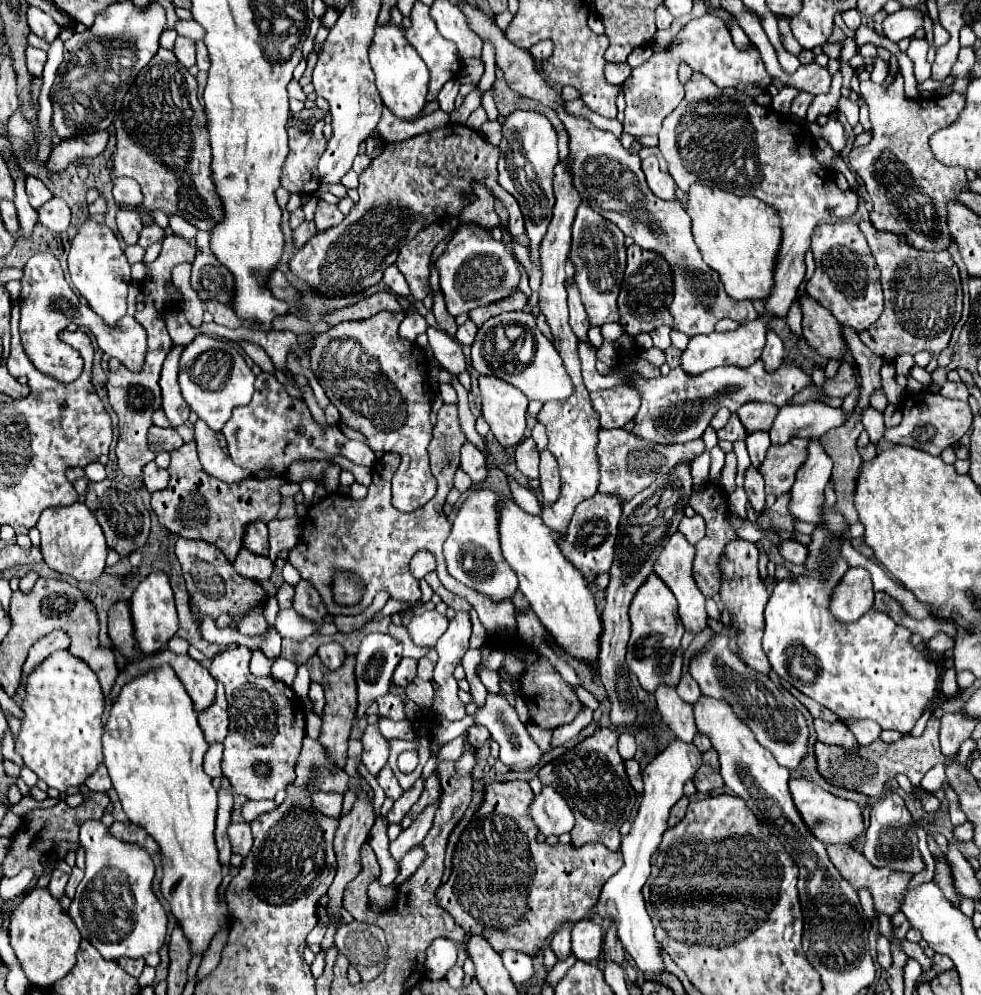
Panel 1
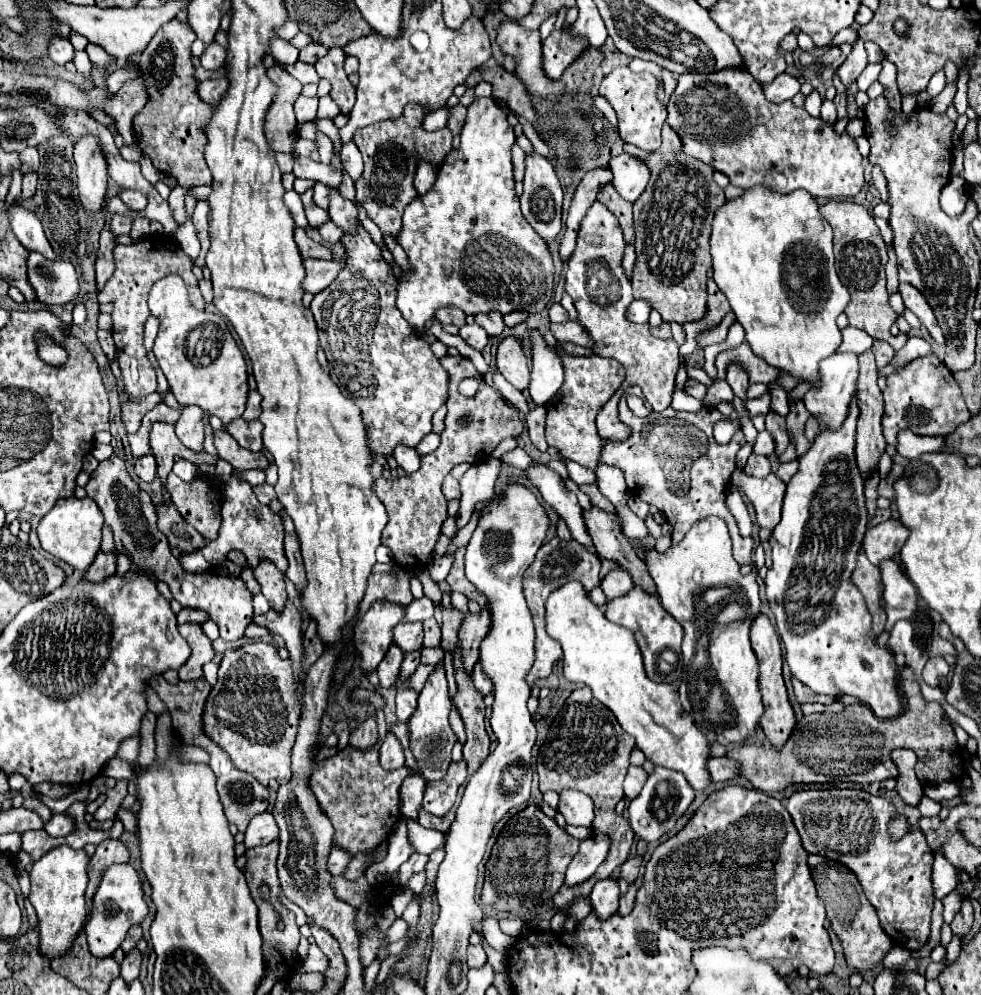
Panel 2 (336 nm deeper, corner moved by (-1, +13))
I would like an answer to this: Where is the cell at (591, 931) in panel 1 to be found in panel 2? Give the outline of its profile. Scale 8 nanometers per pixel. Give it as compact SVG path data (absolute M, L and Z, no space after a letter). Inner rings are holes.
M606 878L606 880L600 880L594 884L592 894L590 894L590 904L592 904L592 912L598 916L598 920L606 920L608 916L616 914L618 898L620 898L620 888L618 888L616 880Z

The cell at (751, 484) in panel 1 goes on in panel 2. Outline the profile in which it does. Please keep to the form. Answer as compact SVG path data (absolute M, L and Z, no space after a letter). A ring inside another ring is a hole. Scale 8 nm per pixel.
M750 454L746 466L744 466L744 472L748 476L754 476L754 478L762 478L770 472L770 460L766 456L758 456L758 454Z

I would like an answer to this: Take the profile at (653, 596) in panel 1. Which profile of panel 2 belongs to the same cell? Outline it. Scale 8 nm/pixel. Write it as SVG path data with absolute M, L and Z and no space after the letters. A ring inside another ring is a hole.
M634 586L626 596L612 600L606 606L606 618L632 630L636 636L638 648L644 658L644 668L650 680L654 682L676 682L682 676L682 652L680 652L680 642L682 642L682 628L678 622L658 604L658 596L648 596L648 592L642 592L642 588Z

